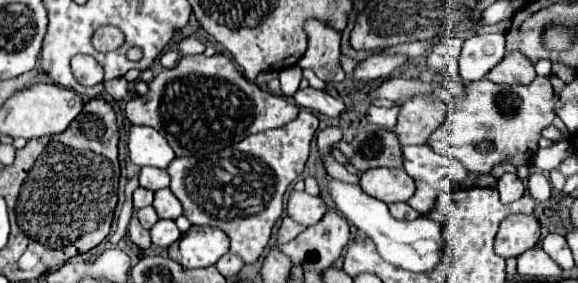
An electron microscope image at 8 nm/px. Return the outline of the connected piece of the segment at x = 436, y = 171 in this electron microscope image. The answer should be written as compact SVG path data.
M429 145L403 147L403 155L405 155L403 169L413 179L435 183L435 181L439 181L443 177L449 177L455 183L463 183L471 175L471 171L467 171L455 159L443 157L443 155L435 153L435 151L431 151Z

